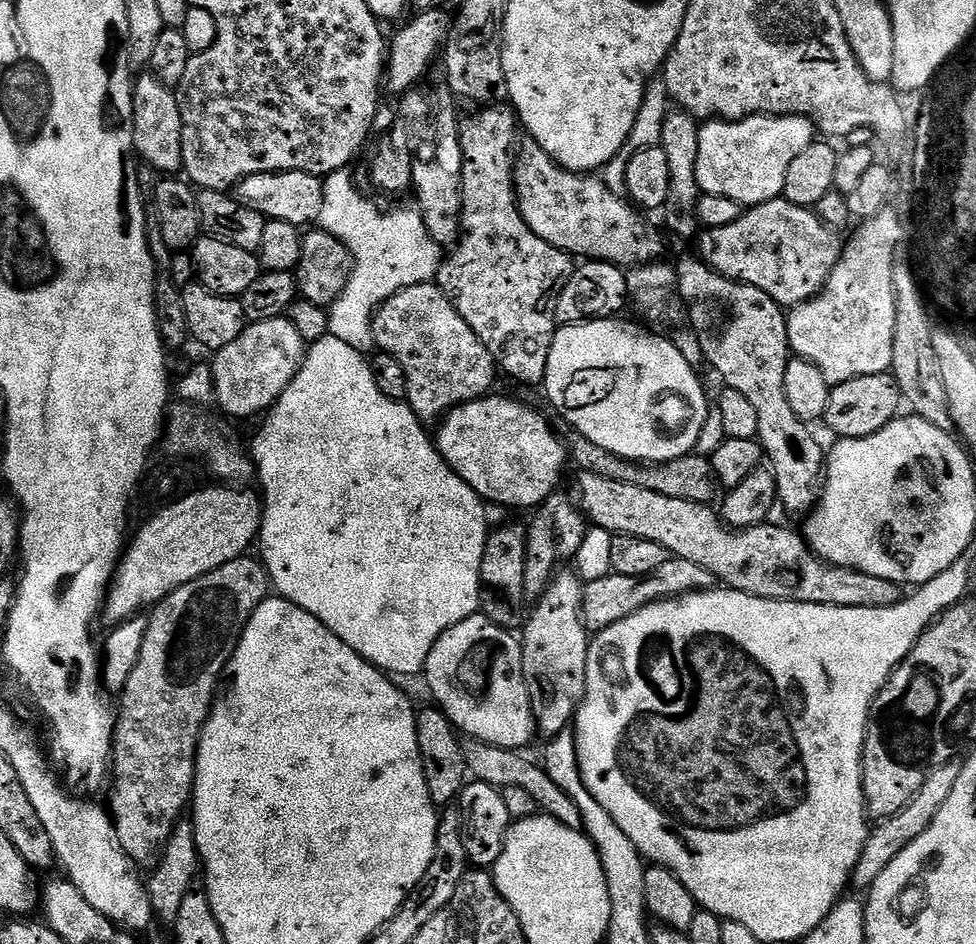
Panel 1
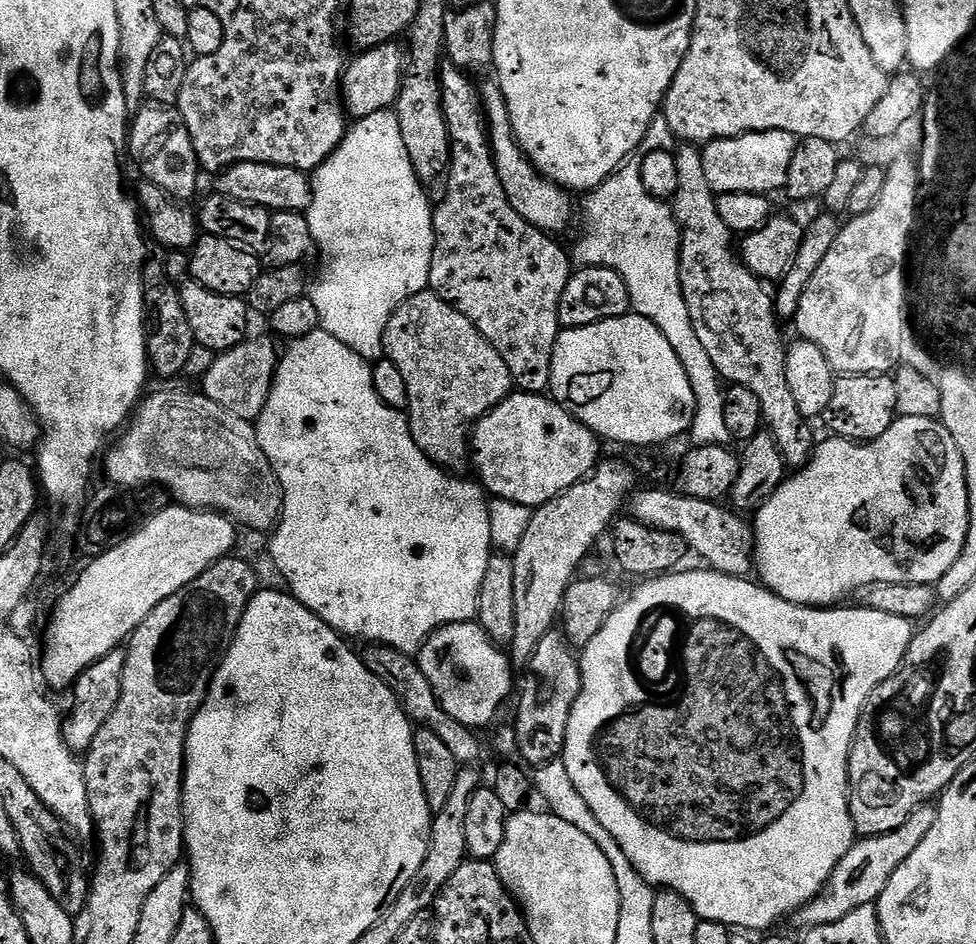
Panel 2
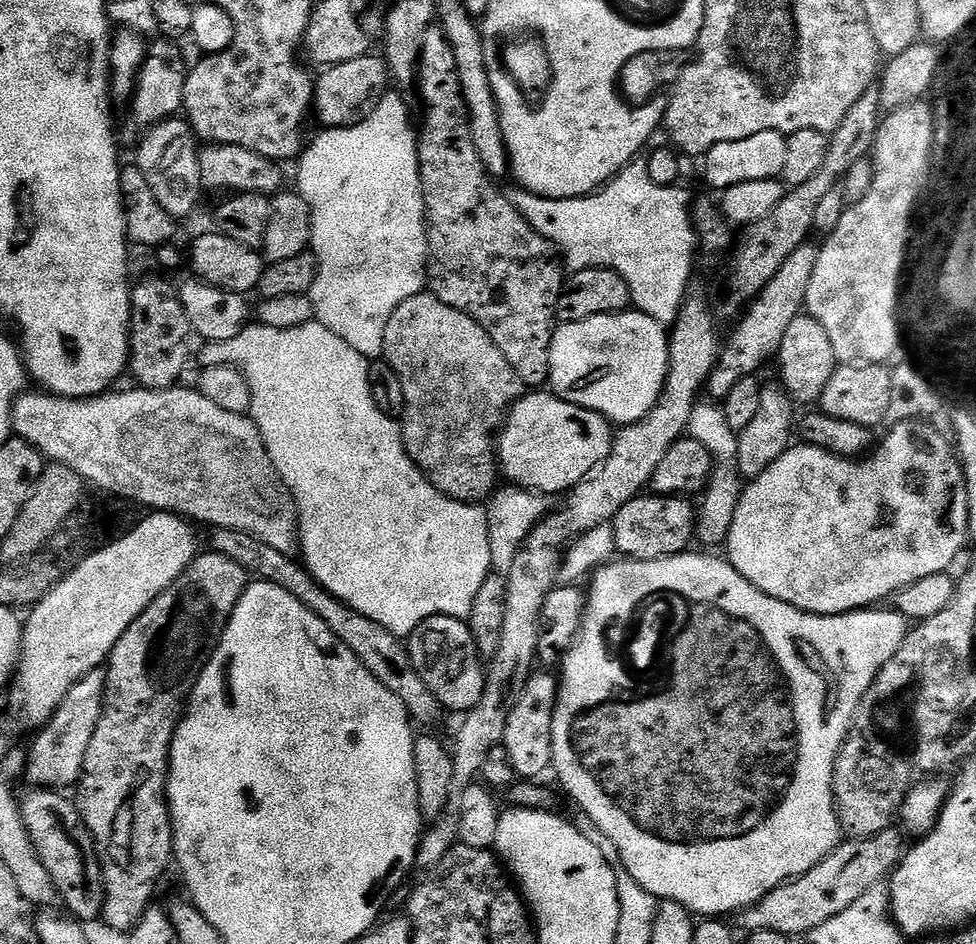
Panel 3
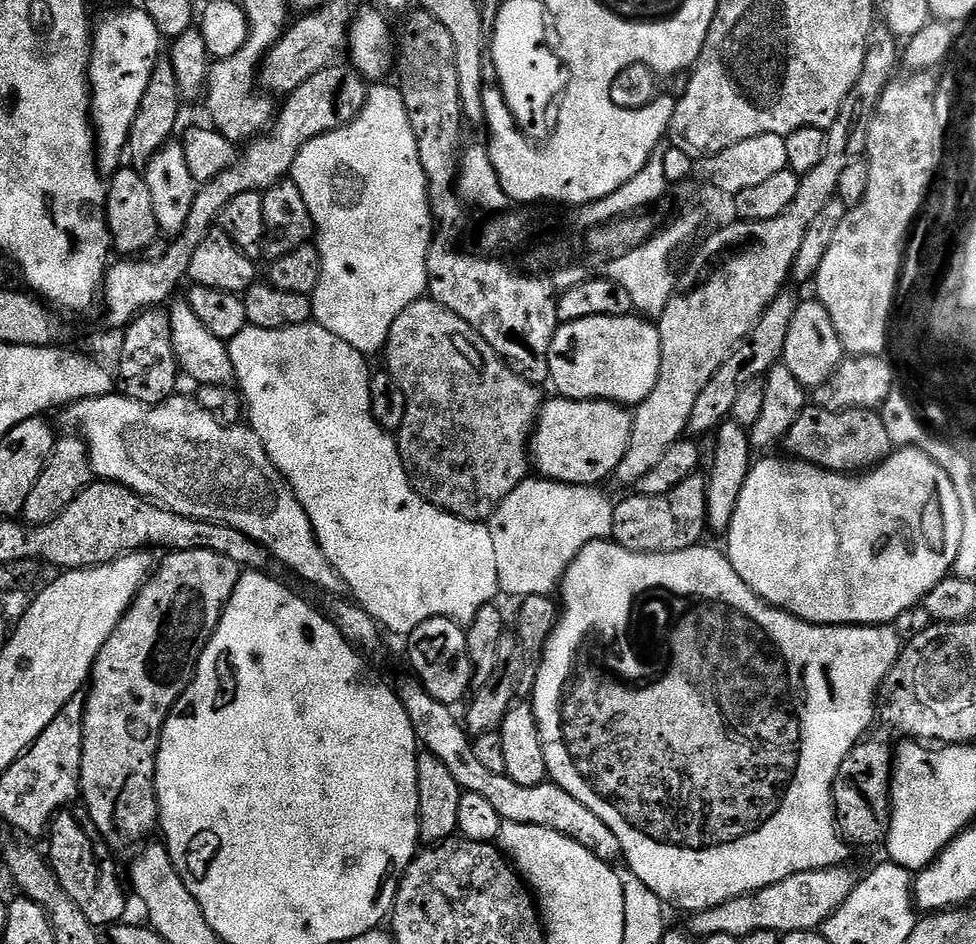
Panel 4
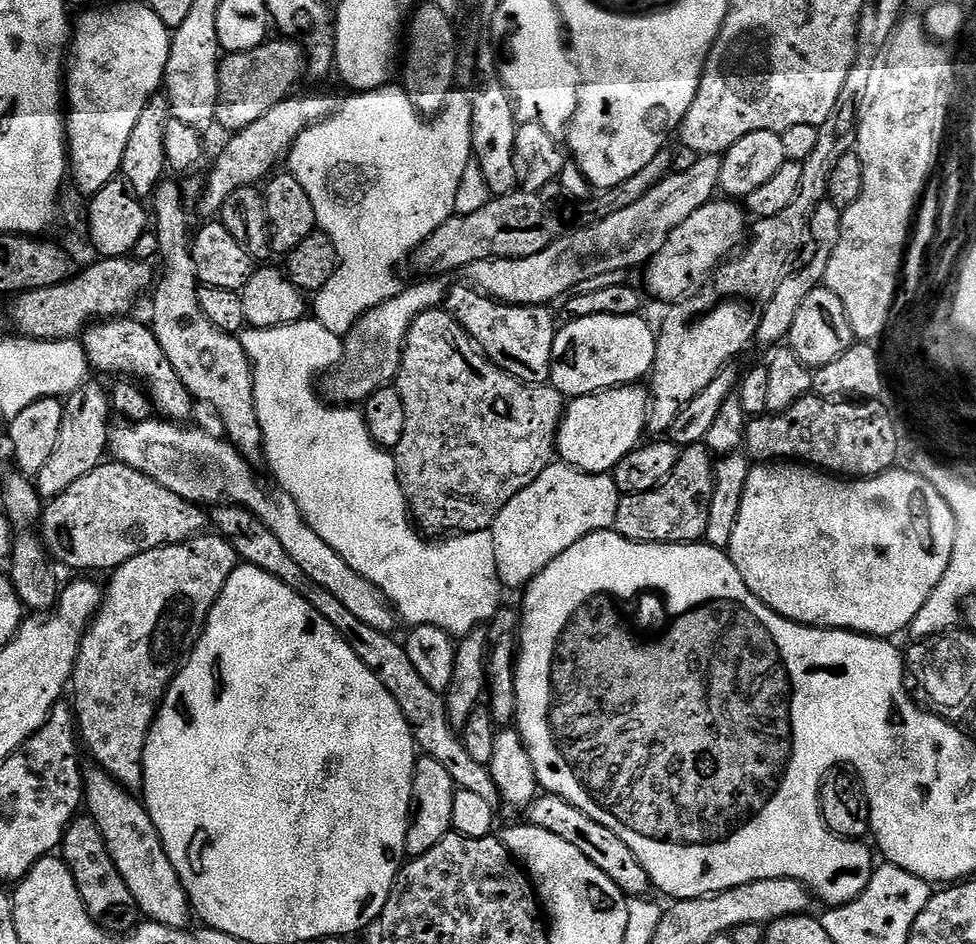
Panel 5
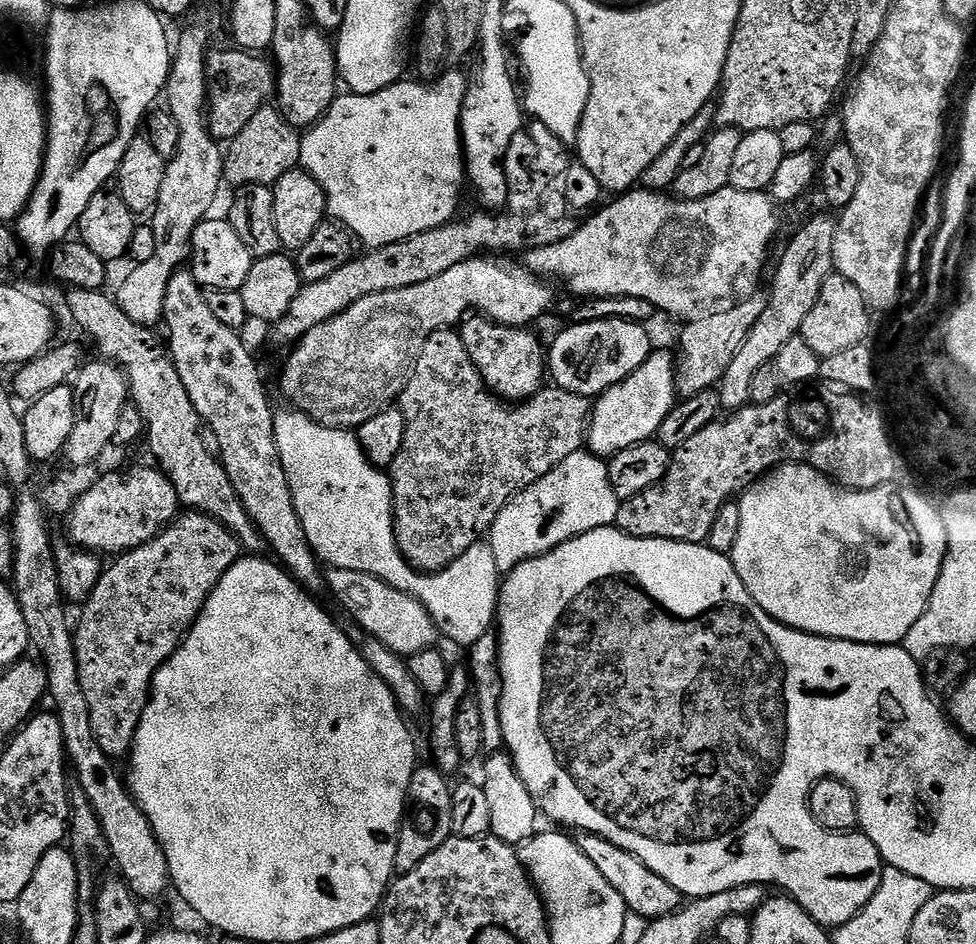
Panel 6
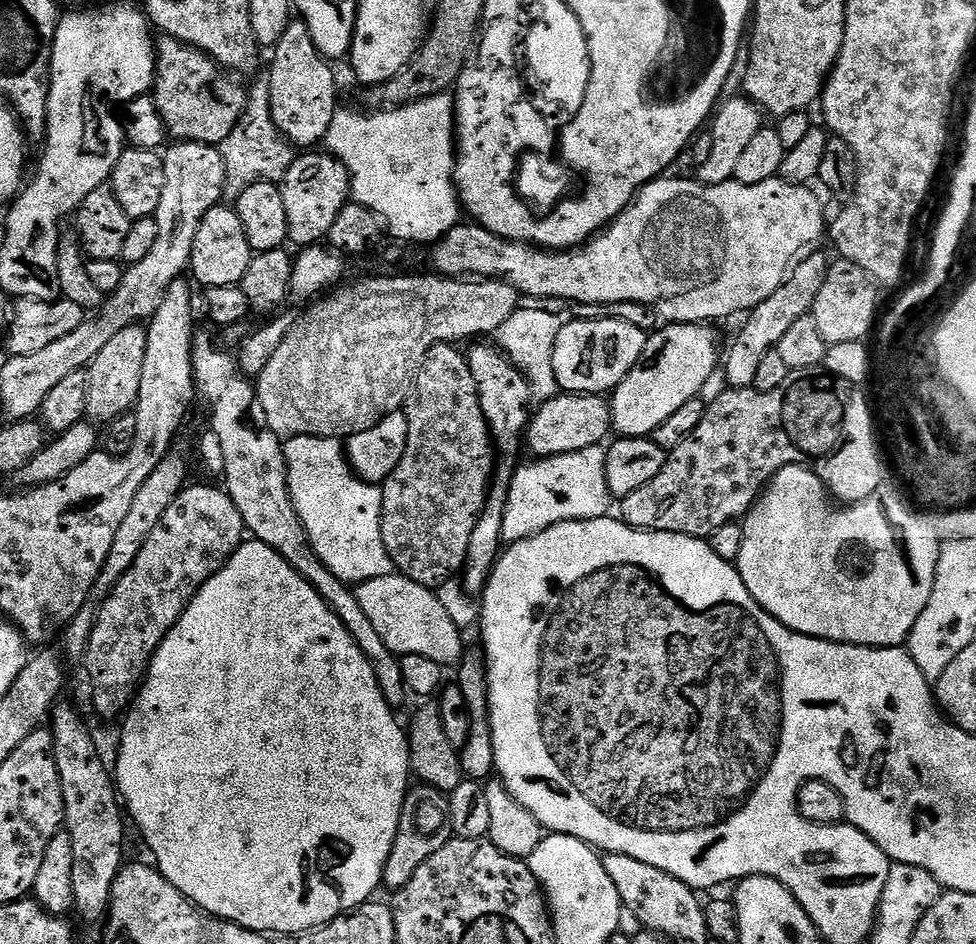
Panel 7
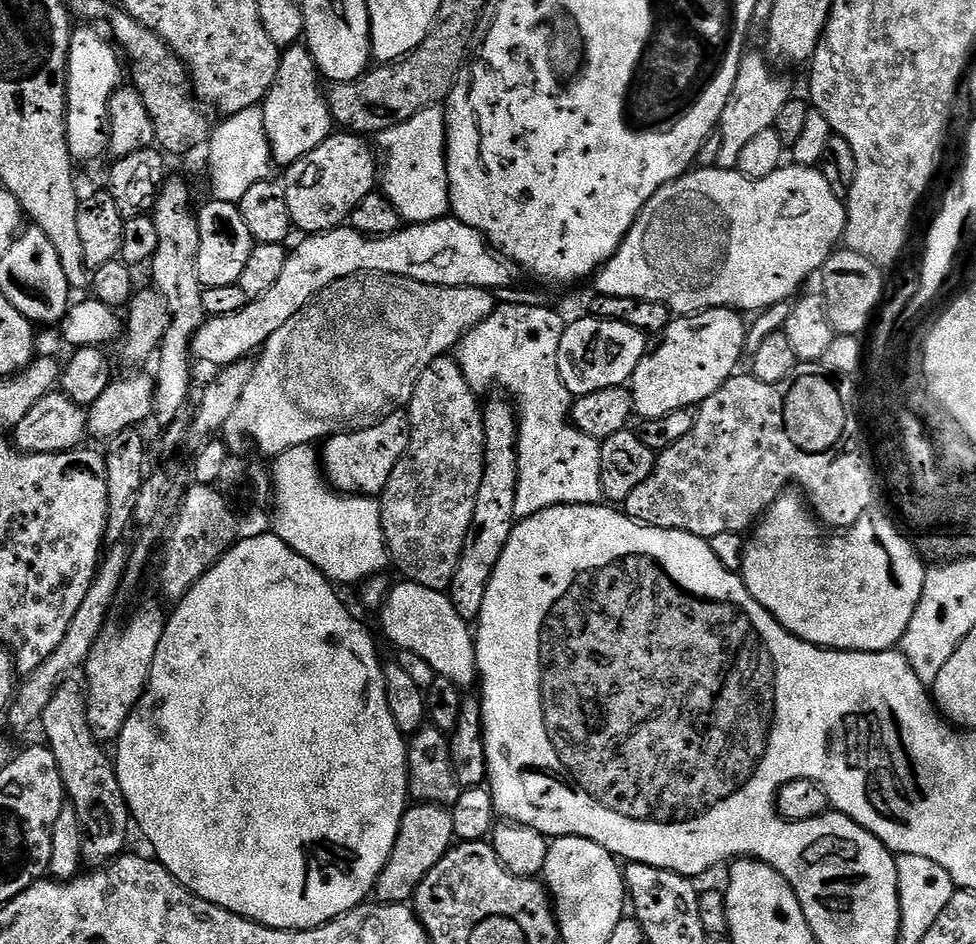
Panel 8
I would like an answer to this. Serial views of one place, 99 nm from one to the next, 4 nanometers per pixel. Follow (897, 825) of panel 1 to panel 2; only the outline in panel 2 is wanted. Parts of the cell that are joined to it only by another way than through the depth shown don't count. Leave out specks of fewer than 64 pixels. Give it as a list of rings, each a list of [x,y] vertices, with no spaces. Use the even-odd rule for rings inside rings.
[[[927,803],[913,810],[910,818],[906,818],[906,822],[898,826],[898,830],[881,836],[865,836],[857,839],[857,844],[849,843],[848,853],[840,859],[821,888],[819,896],[807,905],[806,912],[817,916],[815,919],[819,923],[829,924],[838,922],[838,918],[846,918],[846,914],[850,914],[850,910],[858,910],[858,906],[875,904],[880,899],[882,890],[886,890],[894,870],[898,870],[898,866],[902,866],[902,862],[906,862],[906,858],[910,858],[910,854],[918,850],[922,838],[930,834],[930,826],[934,826],[935,821],[936,808]]]

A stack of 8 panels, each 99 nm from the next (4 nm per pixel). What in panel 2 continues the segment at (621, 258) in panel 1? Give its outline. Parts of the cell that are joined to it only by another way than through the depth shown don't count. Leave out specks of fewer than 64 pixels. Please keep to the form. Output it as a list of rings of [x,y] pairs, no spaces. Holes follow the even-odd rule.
[[[489,78],[484,85],[482,83],[480,84],[478,89],[480,92],[480,101],[484,107],[484,117],[488,123],[488,137],[490,138],[490,146],[492,147],[494,166],[498,170],[498,182],[502,182],[502,190],[506,190],[506,198],[510,202],[510,206],[514,206],[516,213],[526,222],[530,222],[530,226],[534,226],[538,230],[549,234],[566,231],[568,223],[572,220],[571,198],[573,199],[573,197],[565,189],[559,188],[553,180],[547,180],[545,176],[540,175],[540,171],[528,161],[528,155],[520,149],[520,144],[512,134],[512,123],[508,121],[510,110],[504,97],[503,87],[495,79]]]

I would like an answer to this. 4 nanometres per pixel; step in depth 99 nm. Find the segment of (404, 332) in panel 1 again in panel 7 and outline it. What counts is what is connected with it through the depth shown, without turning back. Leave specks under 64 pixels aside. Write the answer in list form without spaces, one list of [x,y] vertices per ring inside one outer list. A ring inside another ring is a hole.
[[[439,344],[434,346],[426,354],[422,362],[420,372],[414,381],[414,387],[410,392],[410,399],[406,404],[406,415],[408,417],[408,437],[406,438],[406,454],[402,454],[402,462],[390,474],[390,478],[382,485],[382,542],[392,559],[392,567],[397,573],[414,582],[418,582],[427,588],[438,590],[444,584],[457,579],[456,571],[465,567],[468,558],[468,547],[470,546],[470,534],[474,534],[474,528],[480,515],[484,510],[484,504],[488,501],[488,489],[494,475],[494,445],[492,435],[488,432],[488,423],[482,414],[482,406],[478,398],[478,390],[474,382],[474,374],[470,374],[467,355],[459,352],[459,347],[451,344]],[[558,394],[553,400],[543,401],[535,409],[530,421],[530,448],[532,444],[533,452],[531,455],[543,458],[595,448],[603,445],[612,431],[612,406],[603,395]]]

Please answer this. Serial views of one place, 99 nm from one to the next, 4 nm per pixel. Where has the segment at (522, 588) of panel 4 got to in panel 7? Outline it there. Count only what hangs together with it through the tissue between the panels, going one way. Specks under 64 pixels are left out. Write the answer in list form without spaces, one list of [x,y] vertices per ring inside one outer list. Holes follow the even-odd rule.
[[[603,447],[578,450],[574,454],[545,456],[531,461],[533,464],[517,467],[508,492],[508,505],[504,511],[504,544],[542,534],[550,526],[571,520],[597,520],[611,513],[614,497],[606,486],[606,451]]]

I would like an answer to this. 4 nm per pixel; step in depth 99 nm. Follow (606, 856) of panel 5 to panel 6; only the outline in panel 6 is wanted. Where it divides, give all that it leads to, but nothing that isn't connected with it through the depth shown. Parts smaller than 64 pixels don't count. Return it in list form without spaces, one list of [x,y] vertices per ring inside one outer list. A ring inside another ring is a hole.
[[[591,834],[577,835],[575,842],[582,850],[582,854],[586,854],[586,858],[590,858],[594,866],[598,866],[602,878],[606,878],[606,882],[610,882],[610,886],[614,886],[614,890],[622,894],[624,905],[628,907],[629,913],[643,916],[645,920],[651,922],[681,908],[680,892],[674,890],[674,886],[670,886],[666,878],[654,874],[654,870],[650,870],[650,866],[646,866],[634,854],[614,846],[609,840]]]

